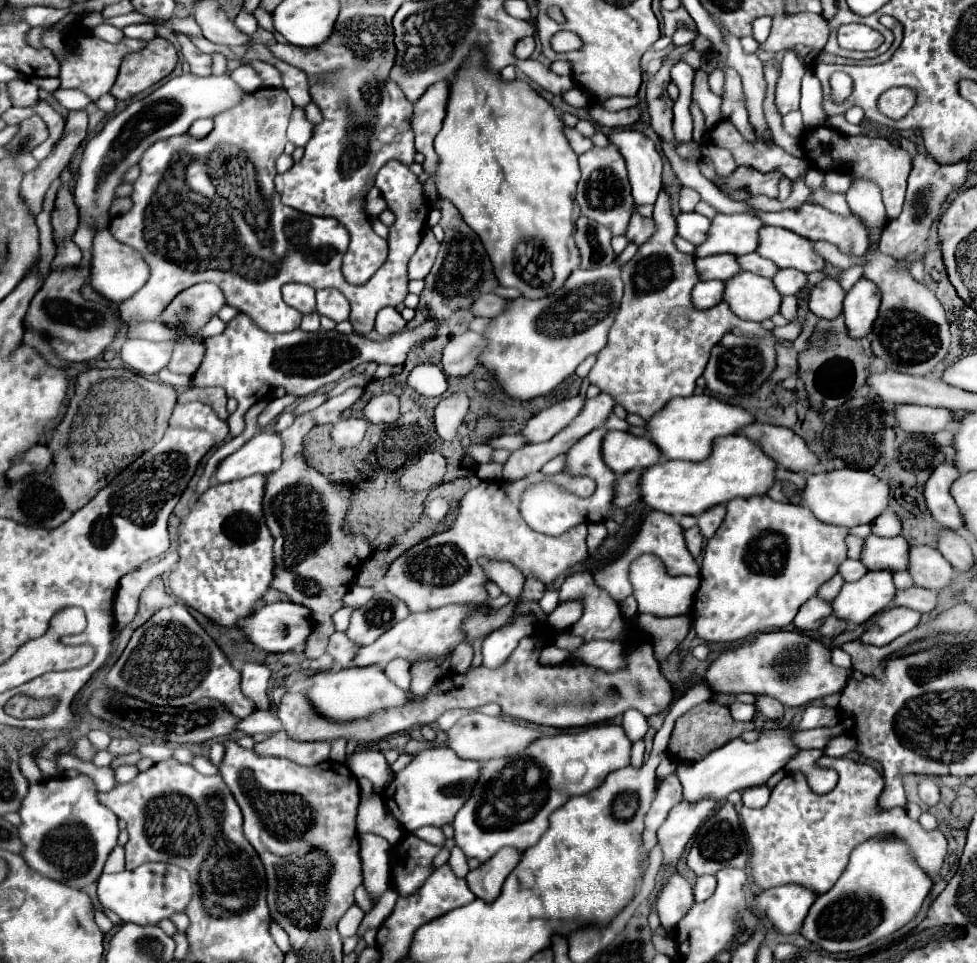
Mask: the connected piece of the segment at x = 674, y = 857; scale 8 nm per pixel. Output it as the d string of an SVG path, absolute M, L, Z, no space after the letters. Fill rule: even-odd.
M702 799L702 803L696 805L682 801L668 813L668 819L658 829L658 843L664 853L664 867L676 867L686 849L686 843L694 837L714 807L716 803L708 799Z

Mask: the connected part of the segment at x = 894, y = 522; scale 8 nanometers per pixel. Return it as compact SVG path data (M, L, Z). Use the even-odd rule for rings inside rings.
M886 509L882 515L878 515L872 521L872 533L880 535L880 537L896 537L896 535L900 535L898 517L892 511Z

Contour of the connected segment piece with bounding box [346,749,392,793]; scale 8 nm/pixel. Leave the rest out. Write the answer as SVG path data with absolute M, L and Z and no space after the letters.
M356 751L348 757L346 765L356 777L366 777L368 781L372 781L376 793L380 793L392 781L392 769L380 751Z

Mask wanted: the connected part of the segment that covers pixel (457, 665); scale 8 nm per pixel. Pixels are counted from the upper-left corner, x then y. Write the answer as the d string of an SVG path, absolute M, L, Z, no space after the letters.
M459 644L451 653L452 668L458 673L465 673L471 665L474 650L469 644Z

